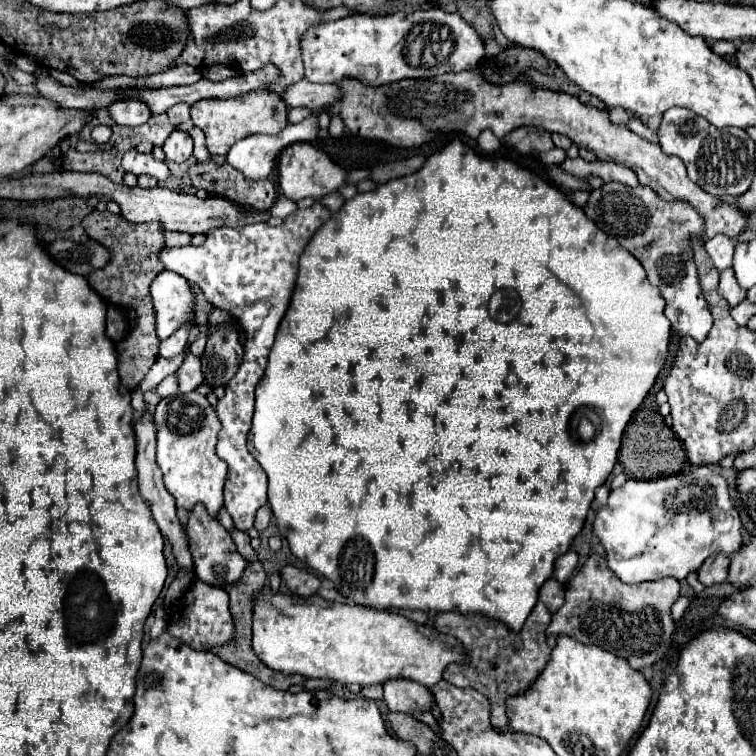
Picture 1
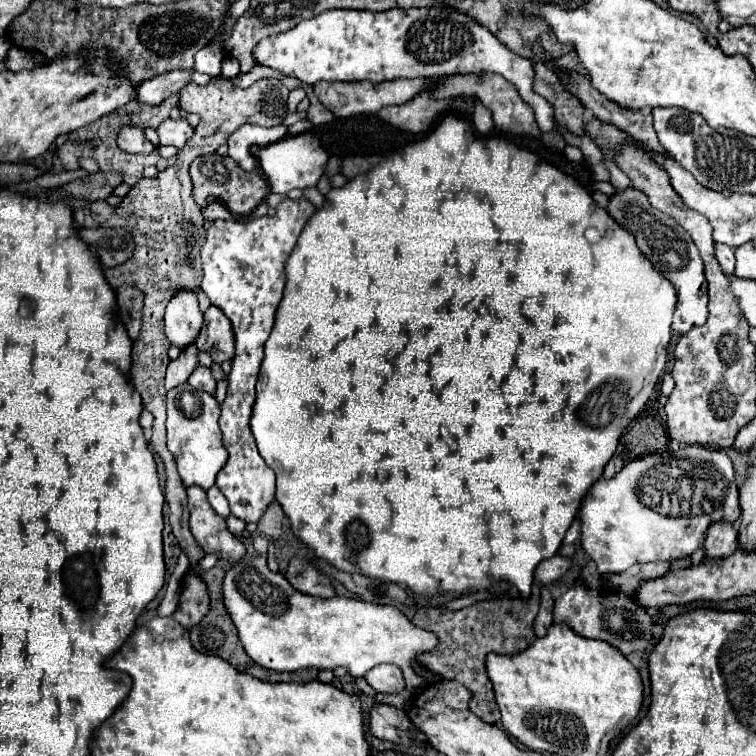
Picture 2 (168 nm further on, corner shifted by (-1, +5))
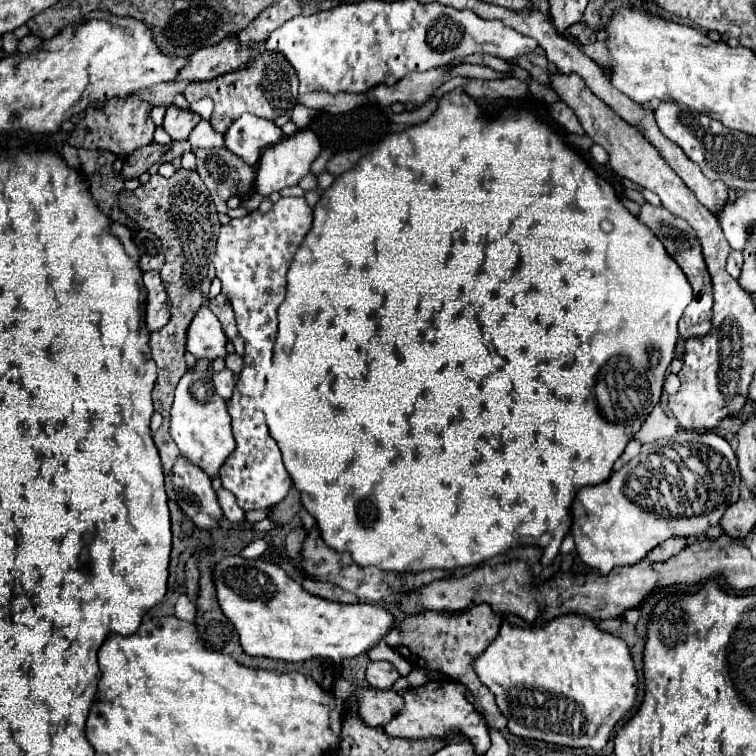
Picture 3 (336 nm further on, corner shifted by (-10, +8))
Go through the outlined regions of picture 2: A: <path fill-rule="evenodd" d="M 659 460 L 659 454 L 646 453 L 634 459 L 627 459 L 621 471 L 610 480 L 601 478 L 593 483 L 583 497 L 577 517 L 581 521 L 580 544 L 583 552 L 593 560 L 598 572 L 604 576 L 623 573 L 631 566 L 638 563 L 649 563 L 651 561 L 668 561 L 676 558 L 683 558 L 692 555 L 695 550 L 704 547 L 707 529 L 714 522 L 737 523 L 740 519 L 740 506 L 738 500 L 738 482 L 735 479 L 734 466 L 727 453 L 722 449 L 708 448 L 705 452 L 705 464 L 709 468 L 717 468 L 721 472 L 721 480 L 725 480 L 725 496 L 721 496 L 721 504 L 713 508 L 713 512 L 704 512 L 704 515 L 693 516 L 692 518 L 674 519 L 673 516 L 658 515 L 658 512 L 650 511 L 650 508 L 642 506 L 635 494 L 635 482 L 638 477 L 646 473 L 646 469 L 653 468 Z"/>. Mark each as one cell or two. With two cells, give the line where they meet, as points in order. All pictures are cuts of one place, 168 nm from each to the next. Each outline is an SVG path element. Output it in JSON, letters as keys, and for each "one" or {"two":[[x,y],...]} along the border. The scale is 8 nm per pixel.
{"A":"one"}

